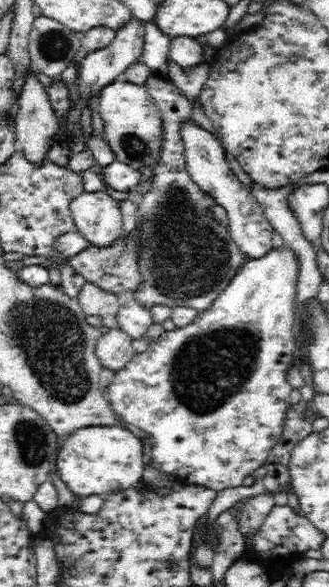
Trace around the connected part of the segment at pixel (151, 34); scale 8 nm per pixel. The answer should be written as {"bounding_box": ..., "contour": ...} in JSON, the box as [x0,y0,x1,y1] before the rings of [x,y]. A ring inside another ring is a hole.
{"bounding_box":[139,21,171,75],"contour":[[[152,21],[145,22],[145,46],[139,61],[144,62],[152,74],[168,75],[170,42],[171,38],[164,35]]]}

